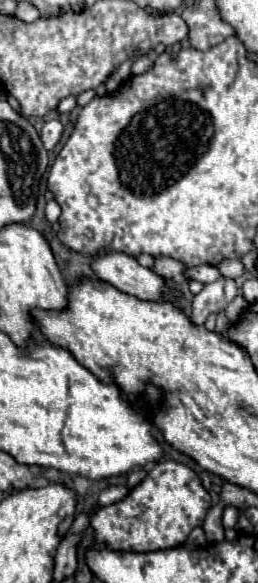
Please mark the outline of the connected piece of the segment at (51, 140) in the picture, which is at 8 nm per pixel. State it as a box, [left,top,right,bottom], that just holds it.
[40,118,64,150]

